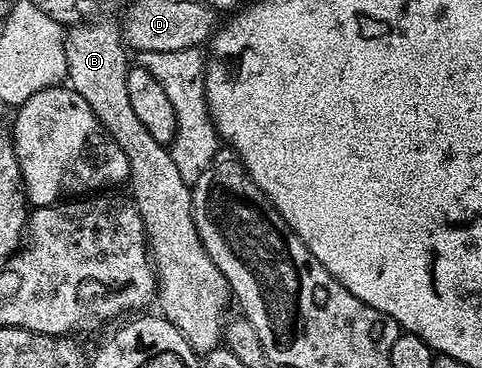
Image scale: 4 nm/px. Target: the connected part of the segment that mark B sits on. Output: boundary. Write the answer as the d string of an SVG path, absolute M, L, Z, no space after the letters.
M76 24L66 31L63 40L63 43L65 44L65 60L67 61L66 81L69 83L70 89L75 90L81 96L81 100L85 100L85 104L89 104L89 108L93 108L93 112L97 116L99 125L103 127L108 139L110 139L112 143L116 142L116 144L119 145L120 152L127 157L127 170L131 173L131 191L129 191L129 194L134 201L135 207L139 209L139 215L143 221L143 233L147 235L147 249L155 267L155 276L157 279L157 306L160 306L160 308L163 309L160 310L162 317L167 318L173 325L175 325L175 327L177 327L177 329L179 329L179 331L181 331L181 333L183 333L187 343L190 344L196 352L206 352L216 349L217 343L221 338L221 320L219 322L219 317L226 312L227 301L230 303L233 295L227 286L225 276L221 276L221 272L217 266L213 264L213 260L207 255L205 248L199 239L199 233L197 232L195 221L191 215L190 185L187 185L185 180L181 178L180 173L177 172L177 167L171 159L170 149L168 149L164 143L153 140L153 136L147 131L145 124L141 124L141 120L137 117L137 112L133 112L133 104L129 101L129 86L127 84L127 71L129 69L129 61L127 62L127 57L129 57L129 54L121 41L120 31L118 29L110 30L107 26L87 25L88 24Z

